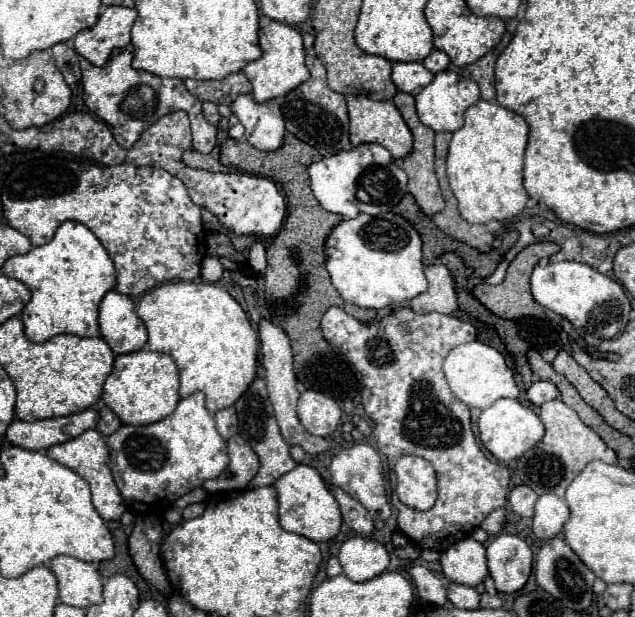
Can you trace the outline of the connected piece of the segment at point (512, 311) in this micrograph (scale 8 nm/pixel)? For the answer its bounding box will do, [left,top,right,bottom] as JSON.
[473,243,559,319]

